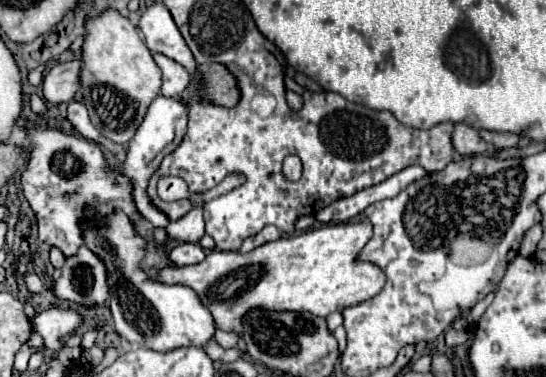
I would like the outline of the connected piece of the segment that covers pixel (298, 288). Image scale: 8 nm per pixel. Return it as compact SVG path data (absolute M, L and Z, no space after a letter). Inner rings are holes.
M362 221L310 229L296 237L282 237L278 241L264 243L246 255L214 249L202 263L184 267L168 265L160 269L156 281L194 289L202 305L212 313L216 325L222 331L236 333L238 347L244 347L242 319L250 309L310 311L318 317L326 317L332 311L342 311L344 307L374 297L384 287L382 269L374 263L356 261L370 235L370 223Z

